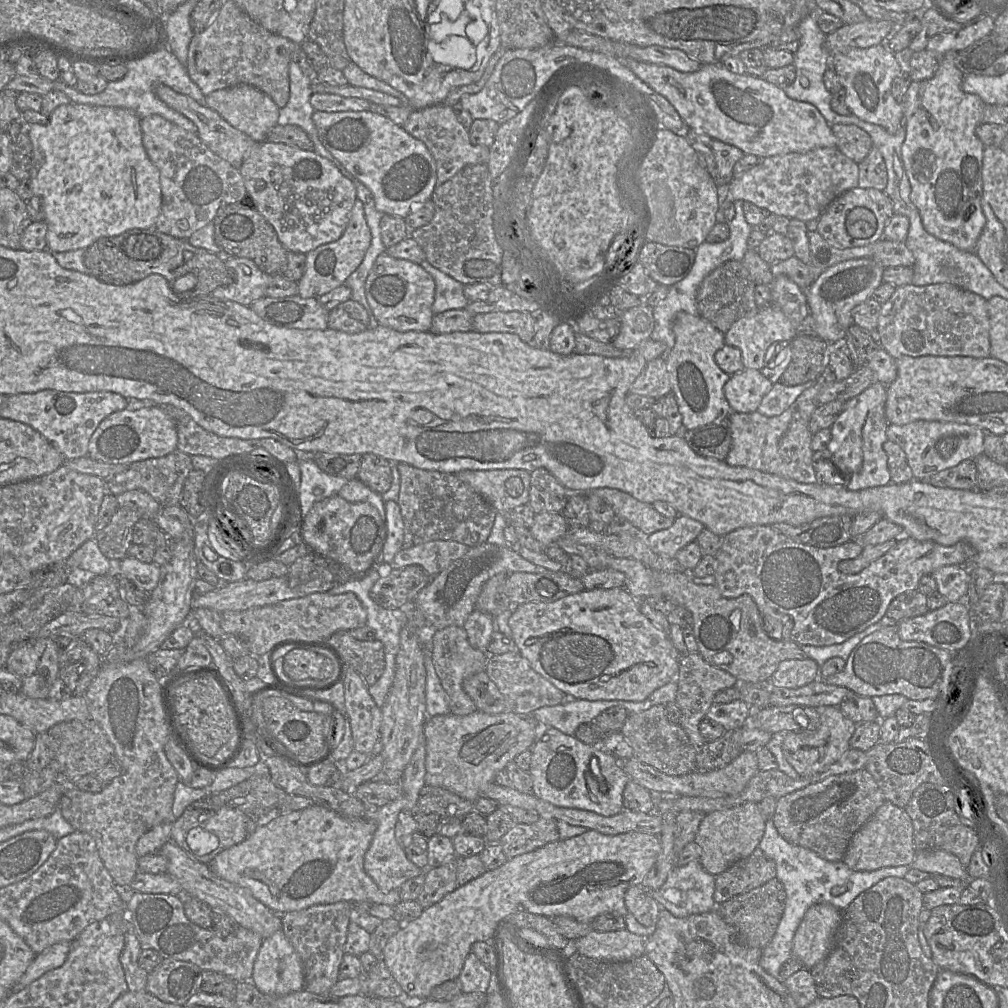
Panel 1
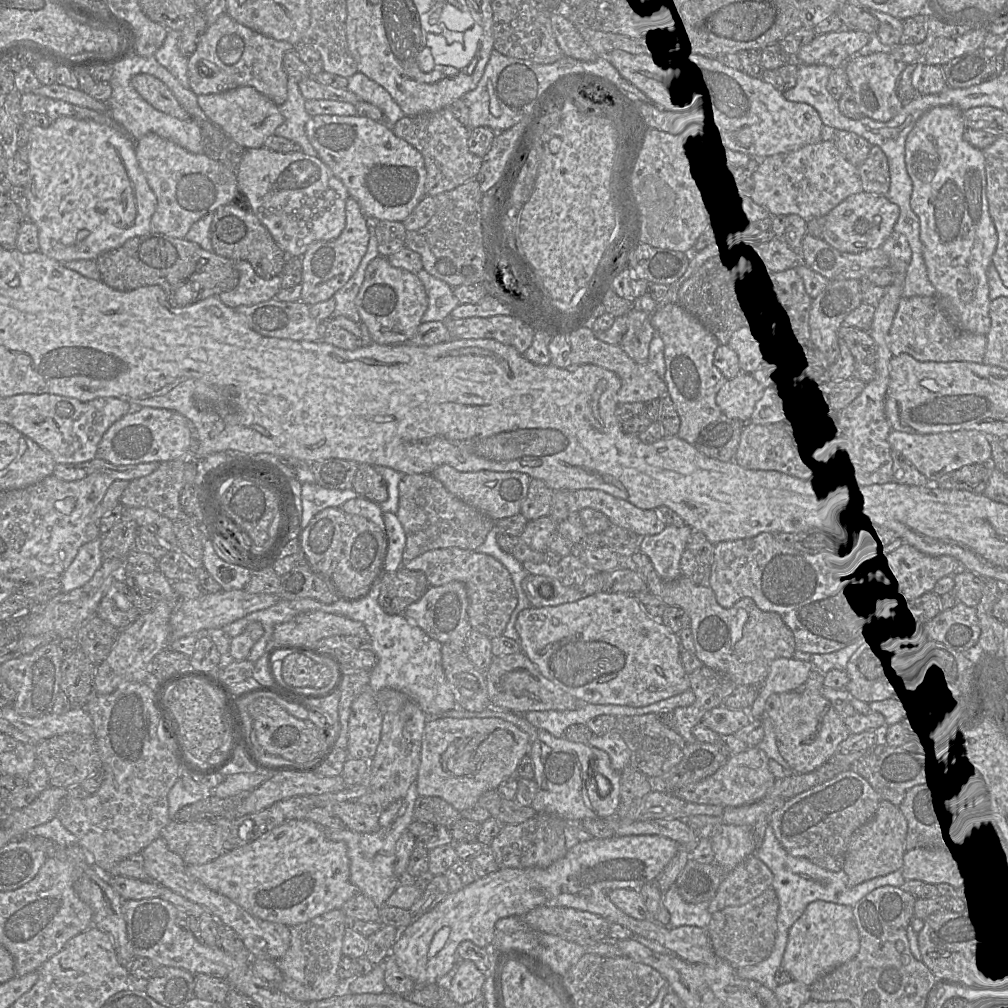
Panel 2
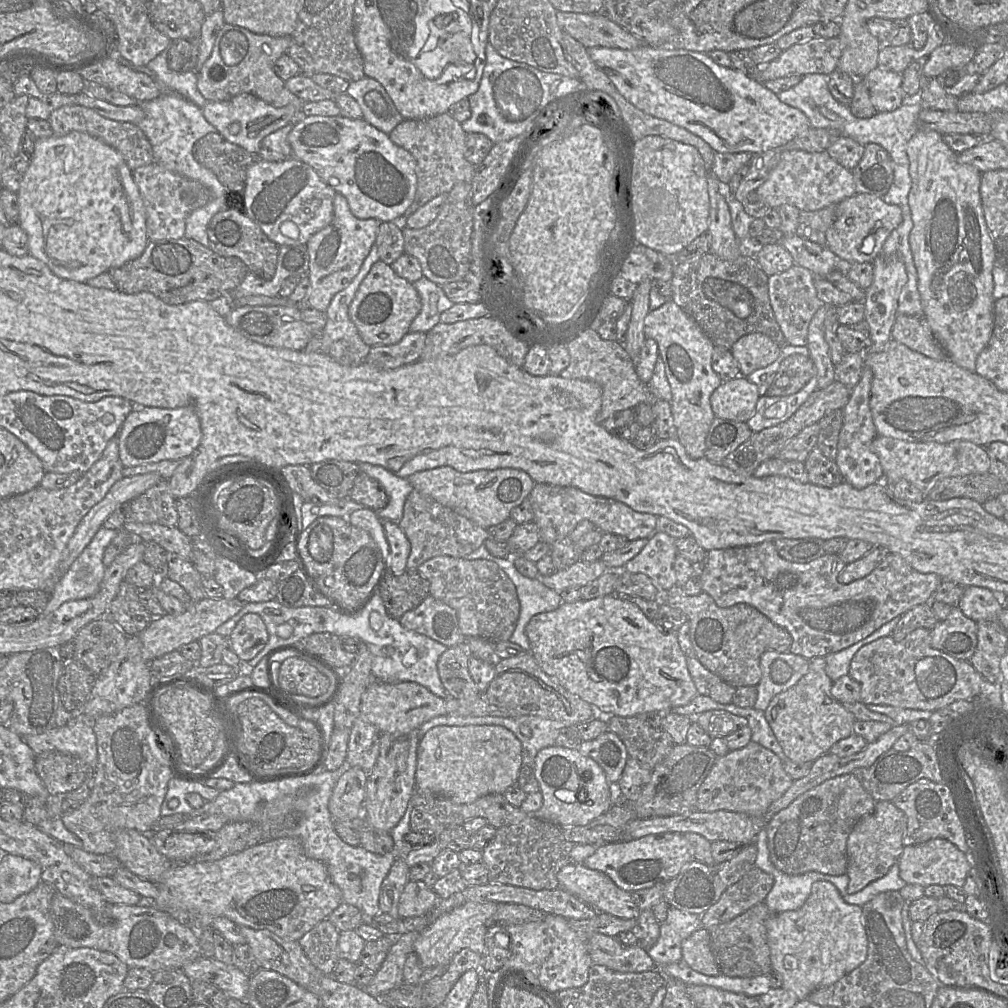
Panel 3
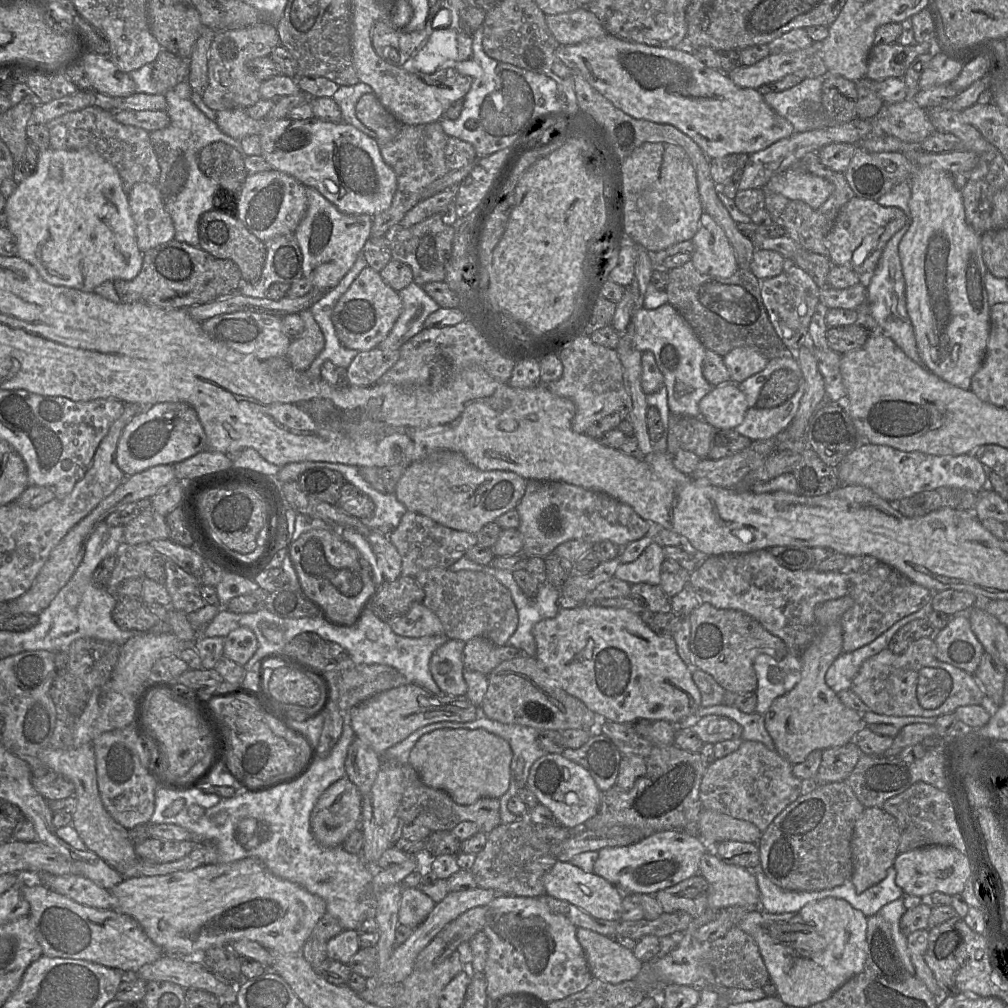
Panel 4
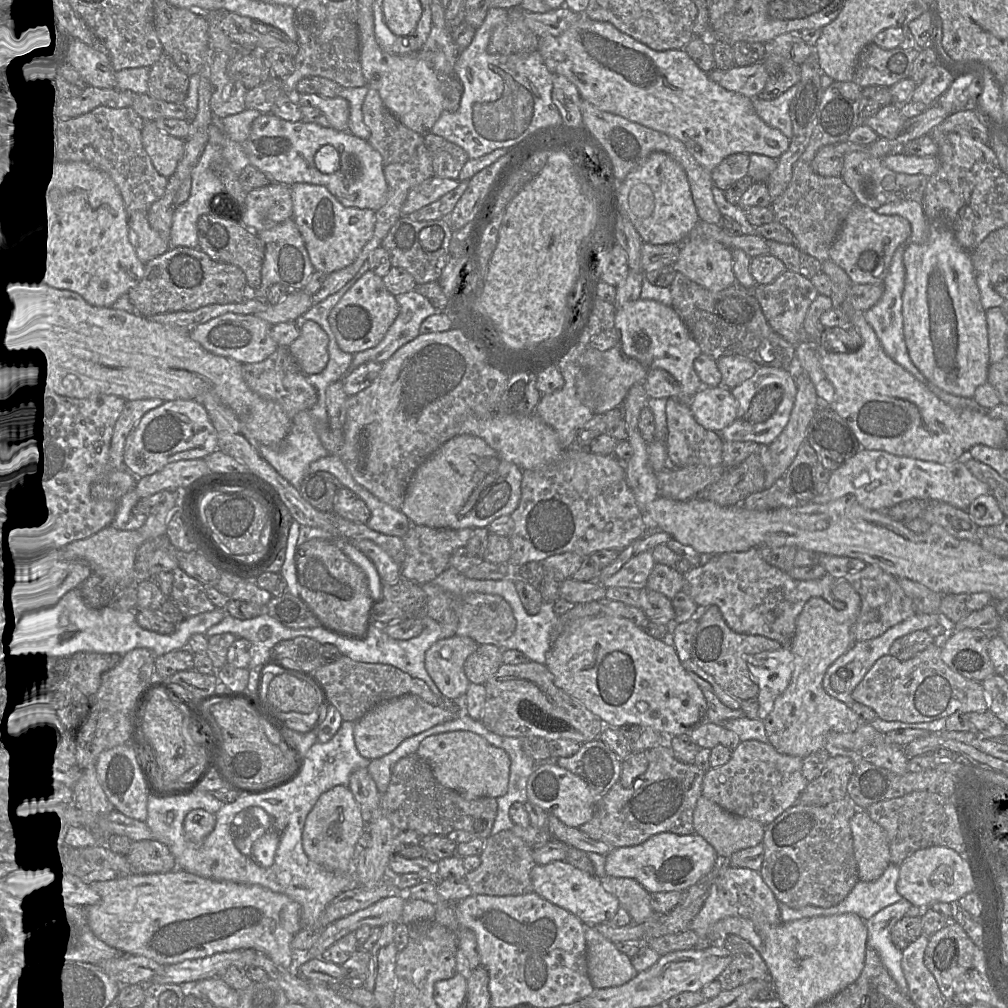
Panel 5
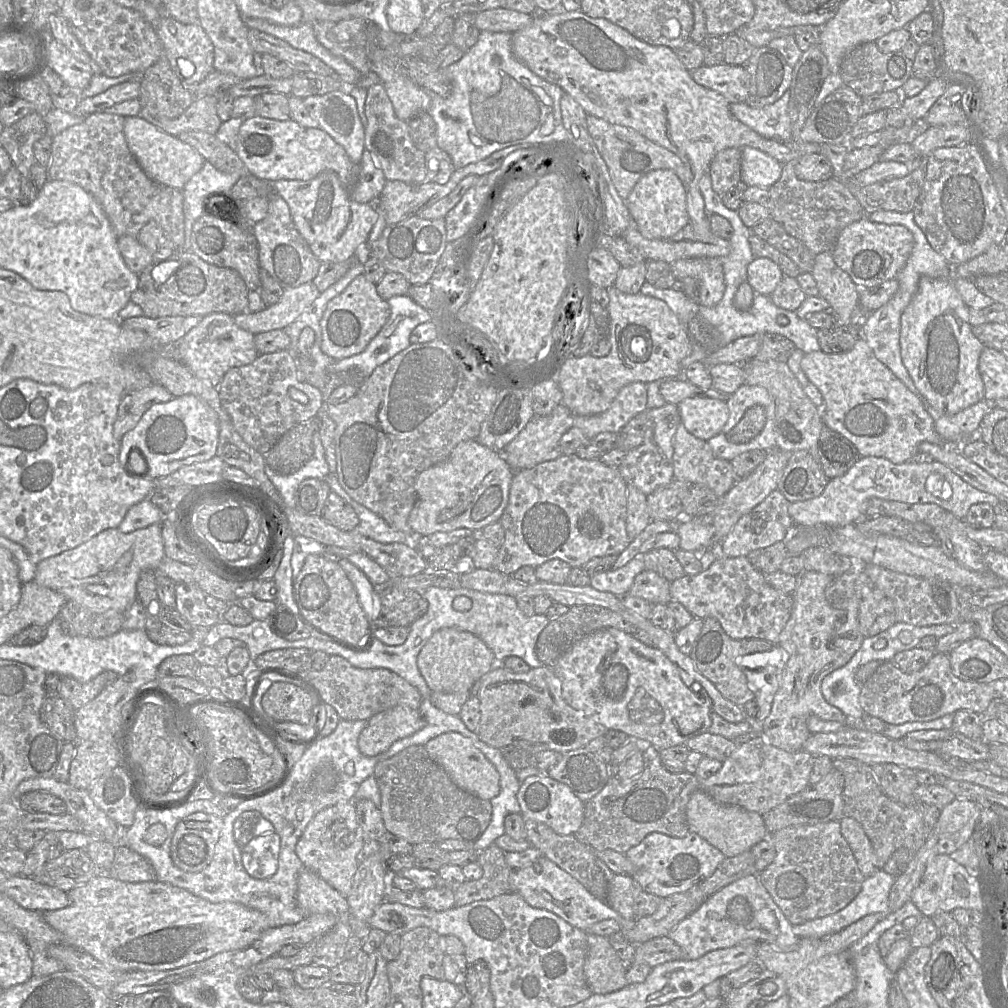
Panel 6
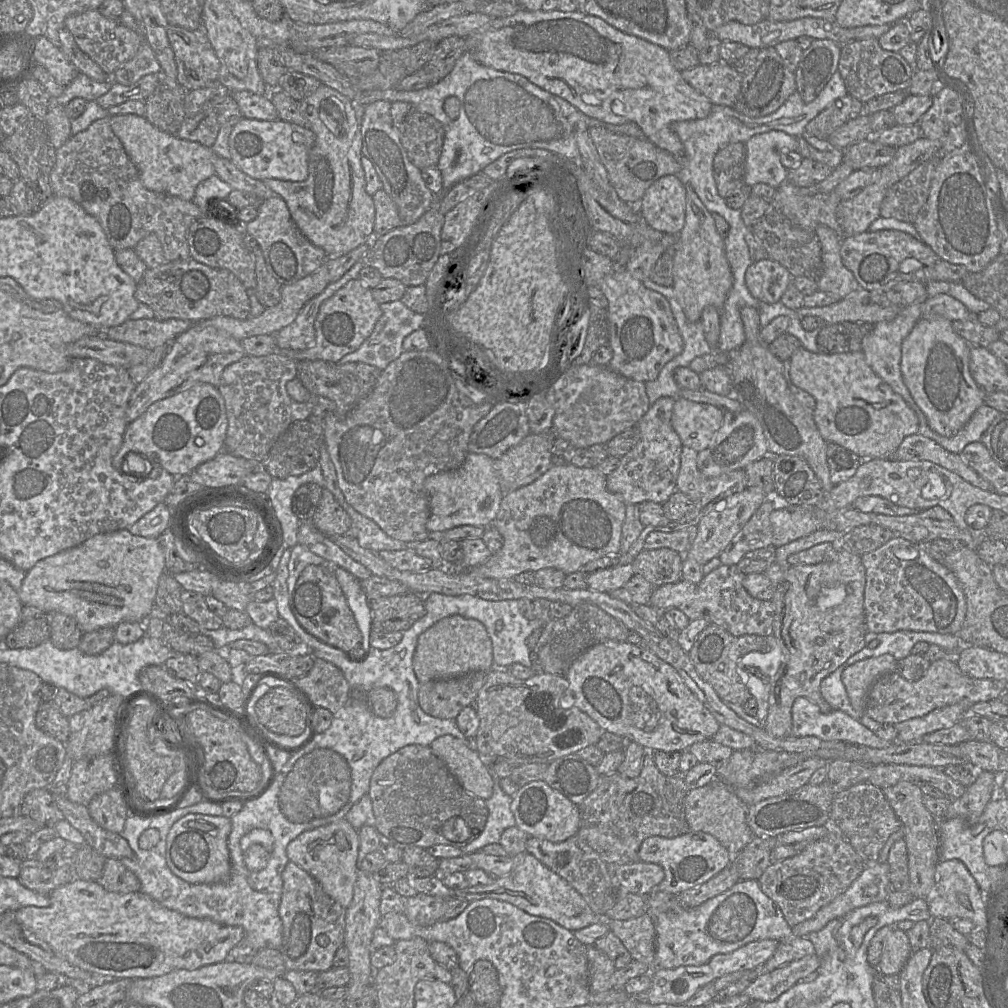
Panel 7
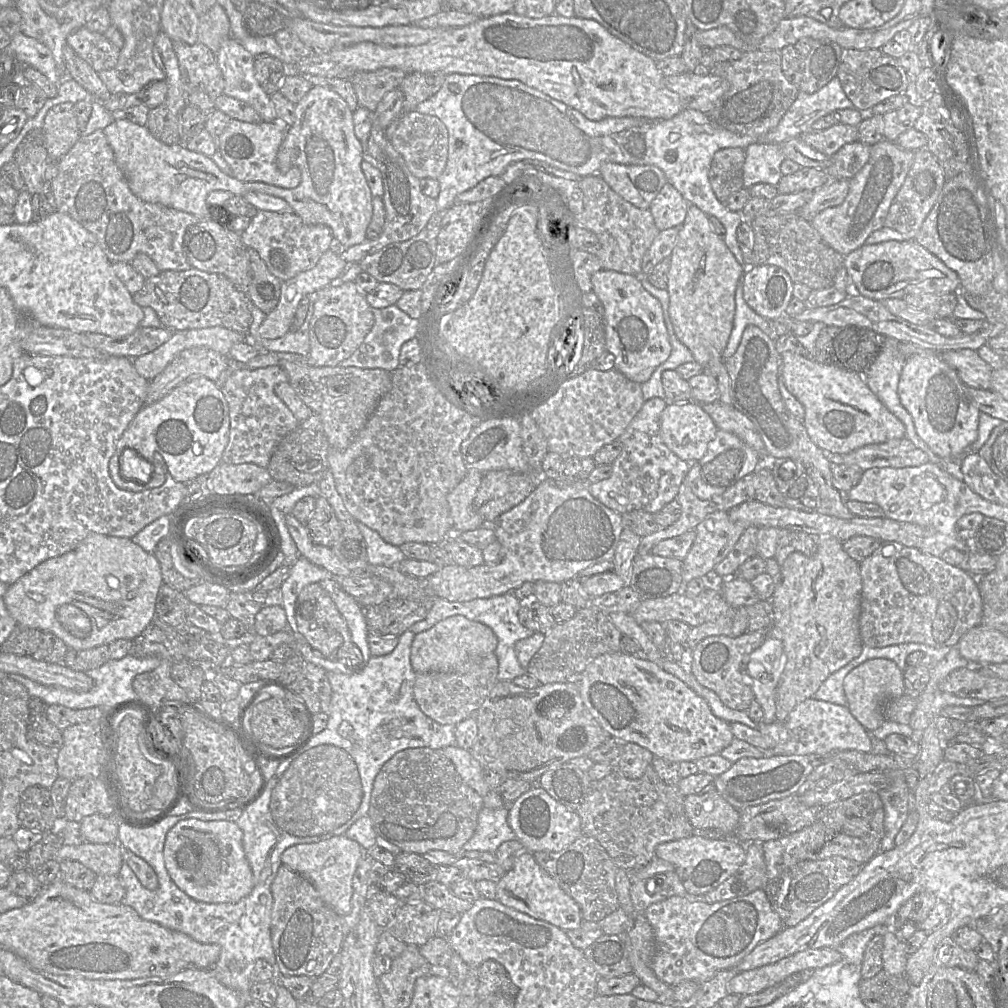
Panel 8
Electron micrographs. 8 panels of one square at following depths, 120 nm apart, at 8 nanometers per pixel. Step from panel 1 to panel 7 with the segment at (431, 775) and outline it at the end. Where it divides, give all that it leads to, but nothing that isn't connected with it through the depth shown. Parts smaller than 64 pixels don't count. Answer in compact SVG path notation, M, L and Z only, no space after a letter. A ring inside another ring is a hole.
M451 735L436 738L429 747L467 792L483 800L492 796L494 777L477 751Z

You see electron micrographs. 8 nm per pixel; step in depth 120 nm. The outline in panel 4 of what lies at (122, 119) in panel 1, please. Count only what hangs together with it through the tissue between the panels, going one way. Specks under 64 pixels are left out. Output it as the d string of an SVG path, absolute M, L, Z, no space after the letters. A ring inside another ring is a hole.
M87 148L39 151L35 171L7 198L6 218L6 227L17 239L17 256L30 263L51 285L94 292L105 281L132 280L141 270L143 253L137 245L129 198L121 177L110 162Z

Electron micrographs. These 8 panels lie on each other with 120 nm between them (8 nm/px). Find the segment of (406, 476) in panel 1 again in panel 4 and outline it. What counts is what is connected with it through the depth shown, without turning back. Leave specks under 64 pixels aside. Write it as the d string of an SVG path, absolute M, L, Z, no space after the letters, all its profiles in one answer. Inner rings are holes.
M408 510L388 536L402 560L401 575L412 577L430 568L449 568L477 544L477 537L473 533L445 527L424 515Z

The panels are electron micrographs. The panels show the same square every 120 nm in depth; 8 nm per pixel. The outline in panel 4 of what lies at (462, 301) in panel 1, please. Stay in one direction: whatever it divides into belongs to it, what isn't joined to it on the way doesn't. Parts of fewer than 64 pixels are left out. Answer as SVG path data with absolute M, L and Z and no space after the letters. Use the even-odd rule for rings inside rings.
M415 282L399 291L399 294L403 311L389 335L377 346L382 350L399 350L404 343L424 329L428 316L441 308L424 287Z

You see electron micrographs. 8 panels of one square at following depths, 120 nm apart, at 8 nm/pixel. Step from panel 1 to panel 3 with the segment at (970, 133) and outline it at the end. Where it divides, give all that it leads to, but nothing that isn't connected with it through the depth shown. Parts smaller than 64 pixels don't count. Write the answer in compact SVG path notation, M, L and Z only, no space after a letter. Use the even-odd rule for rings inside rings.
M920 129L907 143L911 178L908 205L913 221L909 245L918 274L922 317L948 359L975 371L977 357L994 327L992 270L997 264L997 248L982 210L982 173L961 163L943 136Z

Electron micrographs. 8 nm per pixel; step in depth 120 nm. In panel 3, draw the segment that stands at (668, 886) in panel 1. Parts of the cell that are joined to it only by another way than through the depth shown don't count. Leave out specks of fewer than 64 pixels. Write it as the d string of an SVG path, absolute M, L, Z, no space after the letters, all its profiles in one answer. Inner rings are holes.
M673 906L668 907L666 920L660 923L659 938L649 948L645 948L654 961L657 968L663 968L667 964L679 962L682 959L682 942L695 931L703 928L702 914L688 913Z

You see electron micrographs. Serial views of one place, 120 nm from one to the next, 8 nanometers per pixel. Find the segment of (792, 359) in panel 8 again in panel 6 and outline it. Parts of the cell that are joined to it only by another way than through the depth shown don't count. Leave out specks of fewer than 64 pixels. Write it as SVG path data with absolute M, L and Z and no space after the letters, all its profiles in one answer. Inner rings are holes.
M860 336L852 349L843 353L825 353L821 350L815 352L805 353L801 360L801 369L805 373L808 380L814 384L820 391L823 397L823 404L821 409L821 417L823 425L838 432L845 438L847 438L857 449L860 457L874 456L882 457L891 461L894 464L901 464L911 461L918 457L918 445L922 442L930 442L933 444L943 445L945 442L938 435L935 430L935 421L927 411L927 406L922 398L913 392L911 392L902 381L900 381L882 362L880 362L874 355L872 349L868 346L865 339Z

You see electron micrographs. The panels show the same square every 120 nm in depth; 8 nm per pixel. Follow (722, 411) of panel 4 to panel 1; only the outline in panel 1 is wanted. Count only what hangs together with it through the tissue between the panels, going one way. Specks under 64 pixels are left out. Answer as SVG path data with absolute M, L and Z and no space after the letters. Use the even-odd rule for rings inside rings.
M744 368L732 374L724 385L724 395L732 412L757 411L773 383L758 369Z

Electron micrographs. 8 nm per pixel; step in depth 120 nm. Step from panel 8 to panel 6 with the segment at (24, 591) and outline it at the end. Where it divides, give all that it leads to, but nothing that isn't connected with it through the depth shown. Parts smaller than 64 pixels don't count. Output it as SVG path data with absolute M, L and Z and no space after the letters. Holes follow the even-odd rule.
M161 523L129 533L120 531L118 527L109 528L74 548L40 561L34 581L94 614L107 611L124 613L137 599L137 582L141 572L156 570L164 557Z

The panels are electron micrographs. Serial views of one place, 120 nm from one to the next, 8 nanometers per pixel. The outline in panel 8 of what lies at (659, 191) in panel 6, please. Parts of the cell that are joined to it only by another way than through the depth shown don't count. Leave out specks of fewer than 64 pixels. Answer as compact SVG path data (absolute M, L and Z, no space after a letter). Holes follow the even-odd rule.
M669 182L651 202L649 211L659 231L681 226L691 204Z

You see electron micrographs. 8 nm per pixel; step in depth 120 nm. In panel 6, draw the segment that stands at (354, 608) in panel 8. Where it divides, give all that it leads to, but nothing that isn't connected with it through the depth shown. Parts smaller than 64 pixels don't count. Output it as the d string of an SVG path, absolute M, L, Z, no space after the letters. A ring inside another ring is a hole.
M331 557L341 566L349 580L354 585L359 602L368 618L367 629L374 628L373 622L377 619L381 609L378 590L355 565L344 558Z

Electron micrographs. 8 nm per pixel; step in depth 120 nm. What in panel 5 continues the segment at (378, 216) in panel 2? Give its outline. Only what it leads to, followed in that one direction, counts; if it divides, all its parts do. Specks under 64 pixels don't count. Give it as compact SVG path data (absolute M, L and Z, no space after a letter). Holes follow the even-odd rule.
M261 113L253 121L250 135L242 146L250 164L266 174L272 182L287 186L296 183L325 186L345 207L377 211L387 200L388 186L381 154L367 140L359 138L349 131L338 131L332 127L323 127L311 122L289 122L272 113Z

